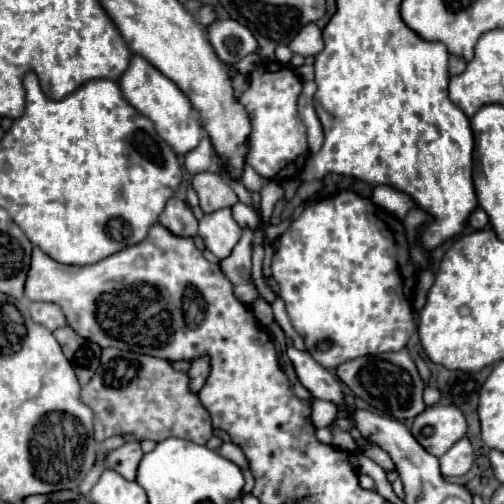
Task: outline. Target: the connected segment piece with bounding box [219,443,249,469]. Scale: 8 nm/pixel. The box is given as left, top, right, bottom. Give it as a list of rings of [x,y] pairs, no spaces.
[[[223,443],[221,449],[219,449],[219,453],[221,453],[225,459],[237,463],[241,469],[249,469],[249,461],[247,461],[245,453],[243,453],[235,443]]]

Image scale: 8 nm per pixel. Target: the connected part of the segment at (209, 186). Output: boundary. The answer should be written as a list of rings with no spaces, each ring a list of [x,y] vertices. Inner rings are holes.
[[[213,171],[195,175],[193,189],[197,191],[199,201],[201,201],[201,209],[205,213],[213,213],[213,211],[223,209],[223,207],[233,207],[239,201],[239,197],[227,185],[227,181]]]

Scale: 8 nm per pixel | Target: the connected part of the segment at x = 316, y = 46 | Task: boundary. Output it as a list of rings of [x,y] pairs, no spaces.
[[[315,23],[305,25],[305,29],[301,29],[301,33],[297,33],[297,37],[289,43],[289,49],[297,55],[303,55],[303,57],[321,53],[323,51],[321,29]]]

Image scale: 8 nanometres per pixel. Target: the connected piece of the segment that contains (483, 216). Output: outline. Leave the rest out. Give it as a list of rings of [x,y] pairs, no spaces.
[[[479,207],[479,209],[469,217],[469,225],[471,225],[473,229],[483,229],[483,227],[487,227],[487,225],[489,225],[489,217],[487,217],[487,213]]]

